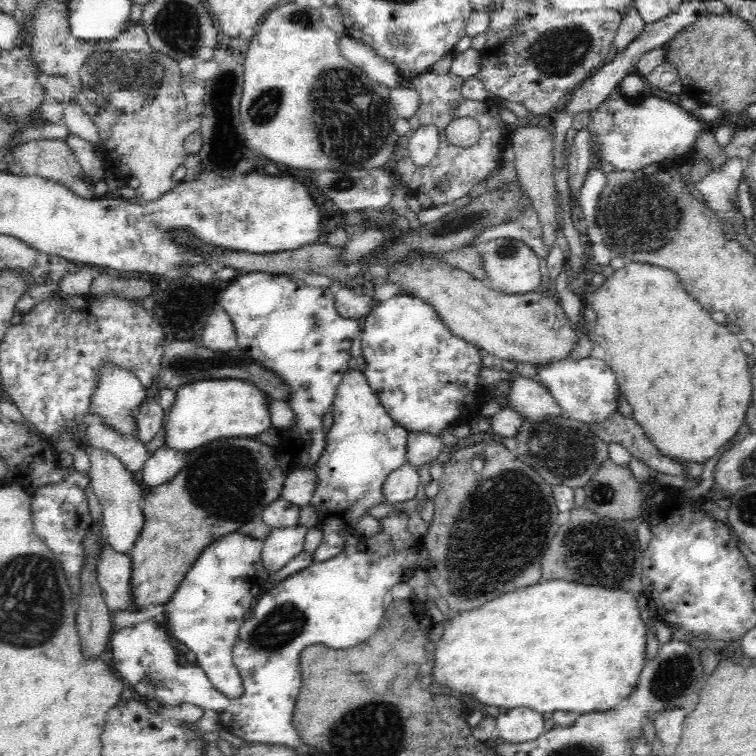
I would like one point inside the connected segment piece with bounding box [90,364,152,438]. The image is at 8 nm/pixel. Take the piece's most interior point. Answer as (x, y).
(118, 393)

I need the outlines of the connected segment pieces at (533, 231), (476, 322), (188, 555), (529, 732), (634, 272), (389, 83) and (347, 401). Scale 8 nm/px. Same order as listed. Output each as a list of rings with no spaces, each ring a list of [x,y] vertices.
[[[530,203],[517,214],[515,219],[503,221],[502,224],[483,229],[482,234],[475,237],[472,244],[476,246],[480,242],[502,237],[520,240],[531,250],[534,250],[540,259],[548,259],[549,251],[547,245],[543,243],[542,223],[537,217],[537,211]]]
[[[412,258],[410,262],[410,266],[390,268],[388,278],[392,282],[400,280],[406,294],[414,294],[430,305],[454,336],[492,354],[499,362],[506,360],[539,368],[551,361],[566,360],[566,356],[574,352],[579,338],[557,298],[544,296],[537,290],[521,295],[501,293],[492,288],[488,290],[488,286],[482,286],[482,282],[474,280],[469,273],[446,266],[437,258]]]
[[[246,436],[238,440],[222,438],[214,442],[216,444],[210,444],[210,448],[193,448],[194,452],[186,452],[184,468],[180,468],[174,475],[174,480],[166,488],[150,487],[144,498],[145,507],[142,512],[145,524],[130,552],[133,566],[130,586],[131,590],[134,590],[136,608],[144,608],[152,602],[156,604],[168,602],[176,591],[177,584],[181,582],[180,576],[184,576],[189,570],[194,558],[202,554],[202,548],[206,548],[206,544],[212,544],[214,540],[218,540],[218,536],[237,532],[240,526],[252,522],[256,517],[260,518],[264,508],[268,508],[272,502],[282,497],[287,475],[283,474],[273,448],[262,444],[256,438]]]
[[[514,707],[497,717],[497,735],[508,742],[536,740],[544,732],[544,717],[529,708]]]
[[[628,262],[620,270],[610,274],[605,283],[596,287],[591,293],[590,298],[583,300],[585,306],[588,306],[596,314],[596,321],[591,325],[591,330],[595,336],[594,342],[604,350],[604,362],[613,372],[616,372],[620,392],[626,396],[627,401],[632,405],[633,418],[642,427],[643,434],[646,434],[650,442],[658,447],[660,453],[672,459],[679,459],[683,463],[705,462],[708,458],[712,458],[736,434],[736,430],[742,426],[752,396],[753,387],[751,386],[749,366],[746,363],[747,354],[740,349],[742,336],[735,335],[726,326],[716,323],[712,319],[713,314],[710,311],[703,310],[698,300],[695,300],[686,291],[686,287],[682,286],[682,281],[680,281],[678,275],[652,264]]]
[[[345,33],[339,38],[339,47],[341,55],[361,69],[366,78],[390,88],[398,87],[402,81],[397,67],[366,43],[352,39]]]
[[[350,369],[346,372],[336,389],[331,410],[333,425],[326,434],[326,448],[316,462],[318,484],[310,502],[323,532],[322,544],[311,553],[314,565],[342,552],[346,543],[336,530],[352,530],[355,521],[369,514],[370,507],[382,503],[381,488],[385,478],[406,462],[408,431],[388,415],[363,371]]]

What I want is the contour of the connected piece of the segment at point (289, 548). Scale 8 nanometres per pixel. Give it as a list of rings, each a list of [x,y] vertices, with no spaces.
[[[298,523],[288,528],[272,529],[265,538],[259,563],[263,577],[274,577],[290,559],[303,552],[303,542],[310,527]]]

